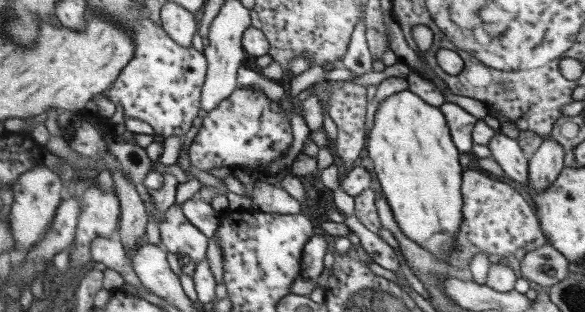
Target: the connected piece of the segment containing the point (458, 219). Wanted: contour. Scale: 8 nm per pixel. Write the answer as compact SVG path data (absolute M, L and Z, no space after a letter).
M407 88L380 102L374 116L374 125L373 130L369 132L367 152L400 228L404 230L404 234L410 236L412 242L422 244L436 258L448 262L450 250L454 250L465 219L462 184L467 167L462 166L460 162L461 152L454 142L445 113L441 107L428 104L421 96Z

